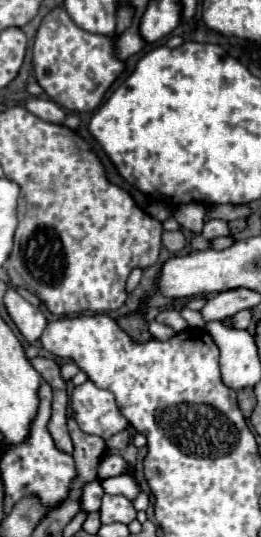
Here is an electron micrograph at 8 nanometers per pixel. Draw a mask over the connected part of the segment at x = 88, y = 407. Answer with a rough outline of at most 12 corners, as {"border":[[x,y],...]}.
{"border":[[76,386],[72,416],[86,434],[108,440],[128,424],[110,390]]}

